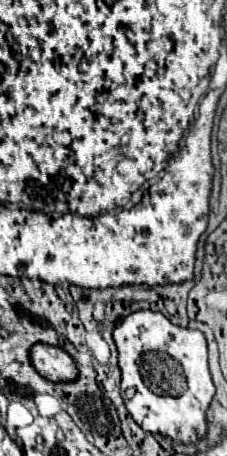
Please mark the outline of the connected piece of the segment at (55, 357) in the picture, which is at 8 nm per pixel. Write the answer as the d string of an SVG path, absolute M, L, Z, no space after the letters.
M33 344L29 350L29 358L33 368L47 380L59 382L59 380L75 380L75 364L67 352L59 346L49 344Z

